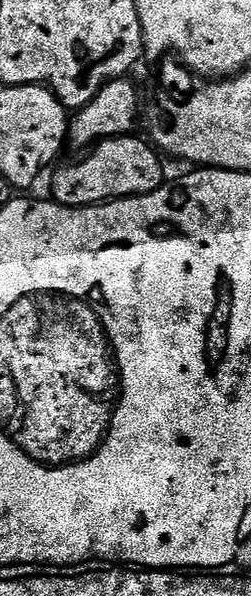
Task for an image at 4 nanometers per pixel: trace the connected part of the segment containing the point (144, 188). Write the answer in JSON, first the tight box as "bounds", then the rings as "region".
{"bounds":[50,133,165,207],"region":[[[132,133],[118,135],[112,139],[102,139],[84,154],[88,155],[80,163],[67,163],[64,167],[56,166],[55,176],[51,179],[50,198],[60,203],[62,207],[97,207],[101,203],[110,203],[117,199],[133,199],[136,195],[148,195],[158,187],[162,187],[165,176],[163,176],[163,163],[159,160],[160,152],[137,136],[138,134]]]}

